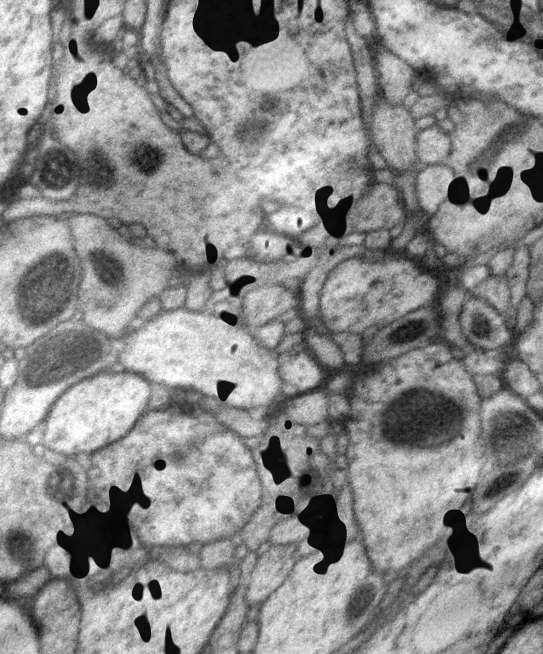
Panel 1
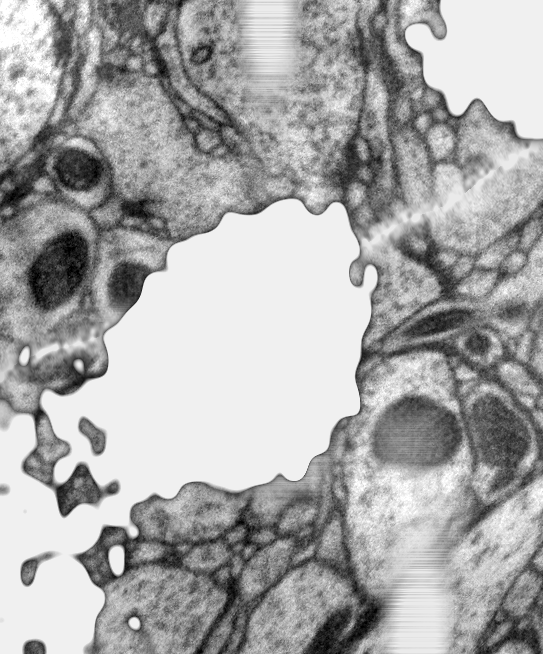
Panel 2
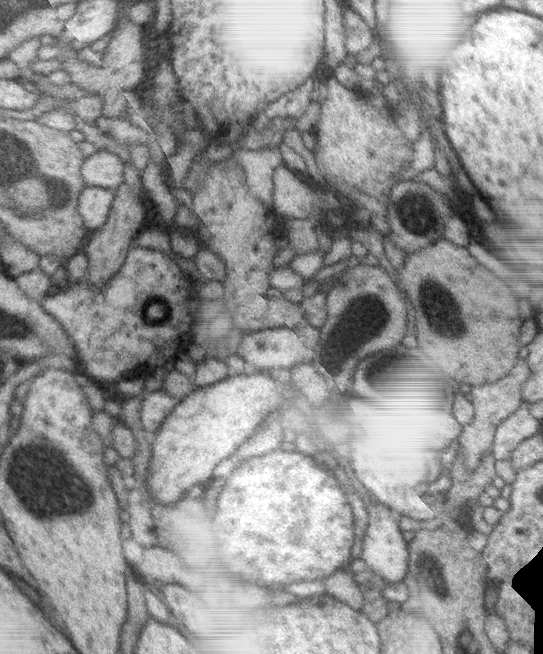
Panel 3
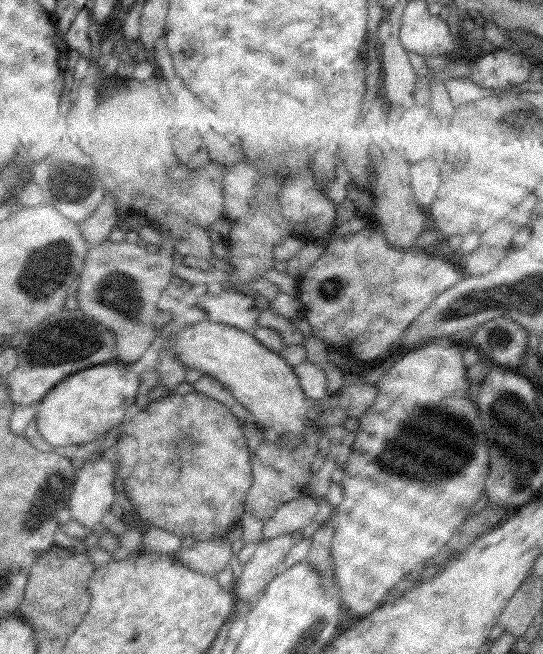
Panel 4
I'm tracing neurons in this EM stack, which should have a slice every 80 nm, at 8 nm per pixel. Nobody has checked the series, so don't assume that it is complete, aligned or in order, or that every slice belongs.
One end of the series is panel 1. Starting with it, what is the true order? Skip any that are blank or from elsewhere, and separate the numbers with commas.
1, 2, 4, 3

